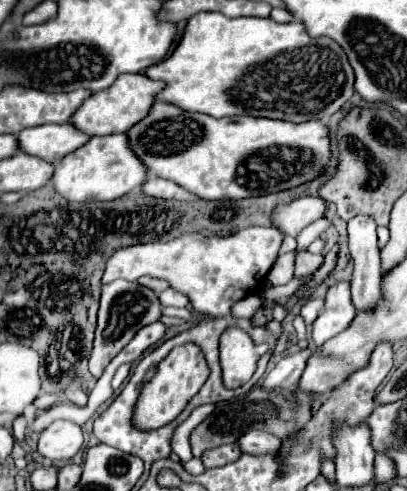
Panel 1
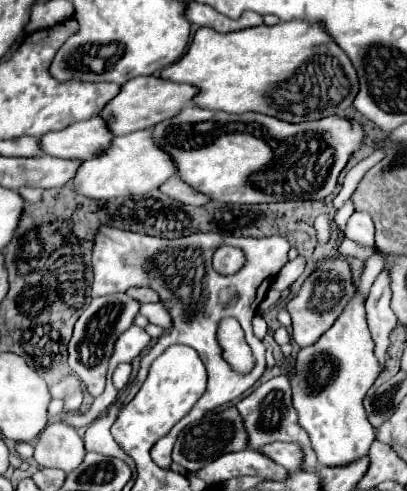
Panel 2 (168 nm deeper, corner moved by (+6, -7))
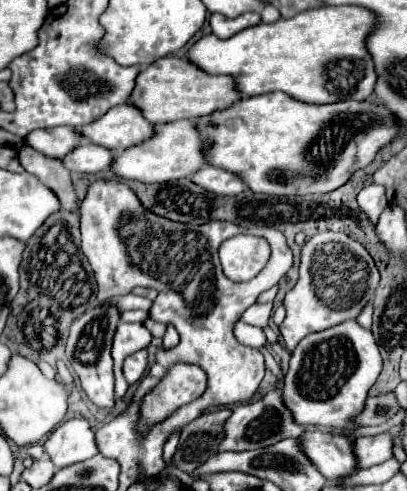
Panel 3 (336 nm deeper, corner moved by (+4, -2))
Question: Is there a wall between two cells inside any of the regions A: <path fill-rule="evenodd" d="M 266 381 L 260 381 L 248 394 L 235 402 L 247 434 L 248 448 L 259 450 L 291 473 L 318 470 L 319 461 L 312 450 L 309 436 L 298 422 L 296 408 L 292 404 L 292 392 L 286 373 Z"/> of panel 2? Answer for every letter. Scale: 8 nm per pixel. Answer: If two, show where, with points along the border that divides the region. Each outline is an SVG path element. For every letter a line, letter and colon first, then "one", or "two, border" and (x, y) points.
A: two, border (259, 450), (269, 442), (298, 442), (305, 450), (305, 467)

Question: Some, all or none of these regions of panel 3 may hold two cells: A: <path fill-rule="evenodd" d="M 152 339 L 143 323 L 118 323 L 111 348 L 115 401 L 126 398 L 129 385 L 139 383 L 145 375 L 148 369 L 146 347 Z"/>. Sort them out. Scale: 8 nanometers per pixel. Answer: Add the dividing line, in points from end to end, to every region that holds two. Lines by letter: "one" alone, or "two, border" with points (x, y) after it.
A: two, border (145, 349), (139, 349), (131, 353), (122, 362), (122, 375), (129, 384)

